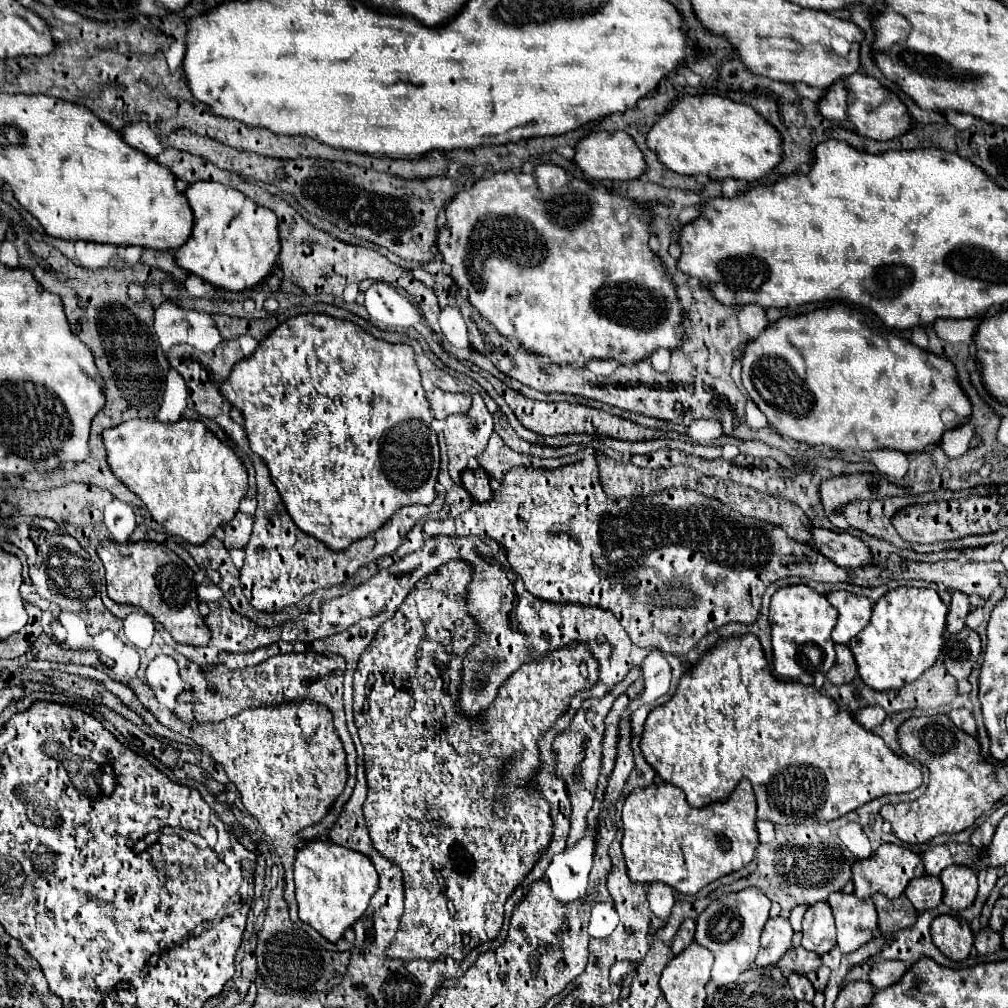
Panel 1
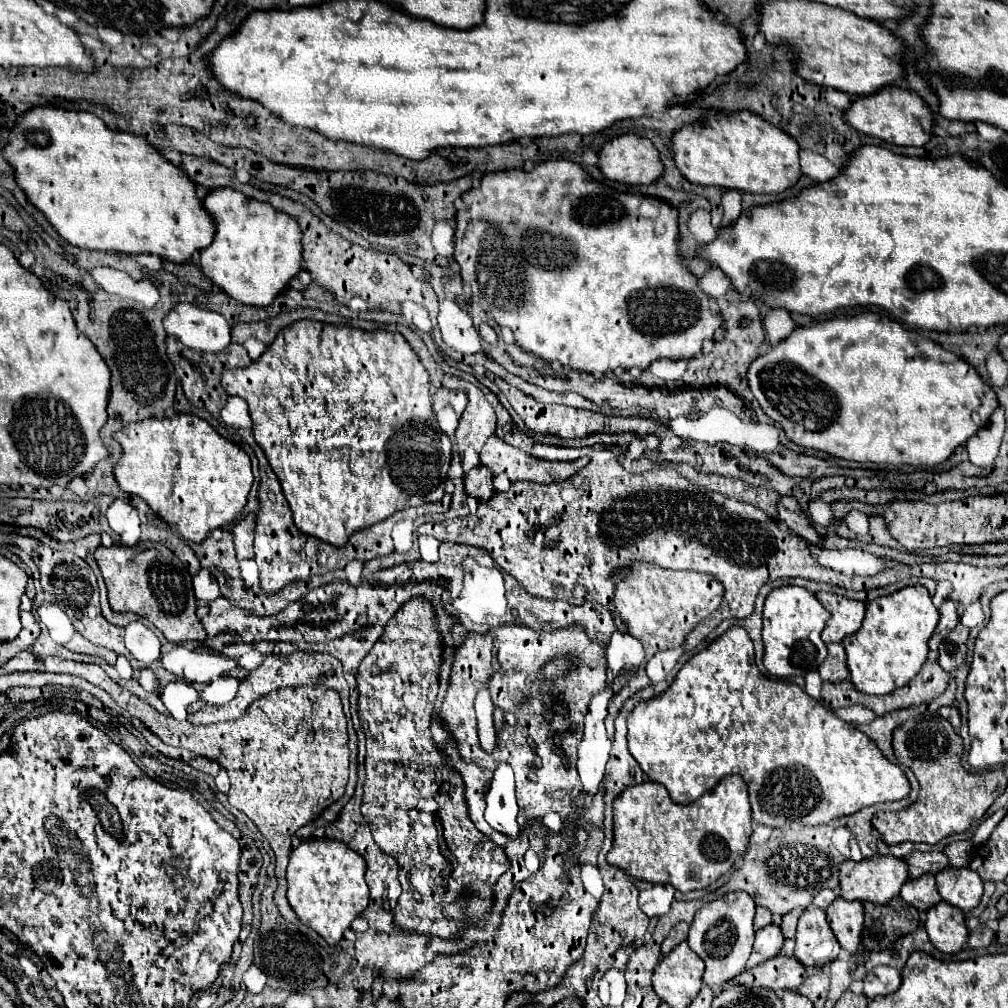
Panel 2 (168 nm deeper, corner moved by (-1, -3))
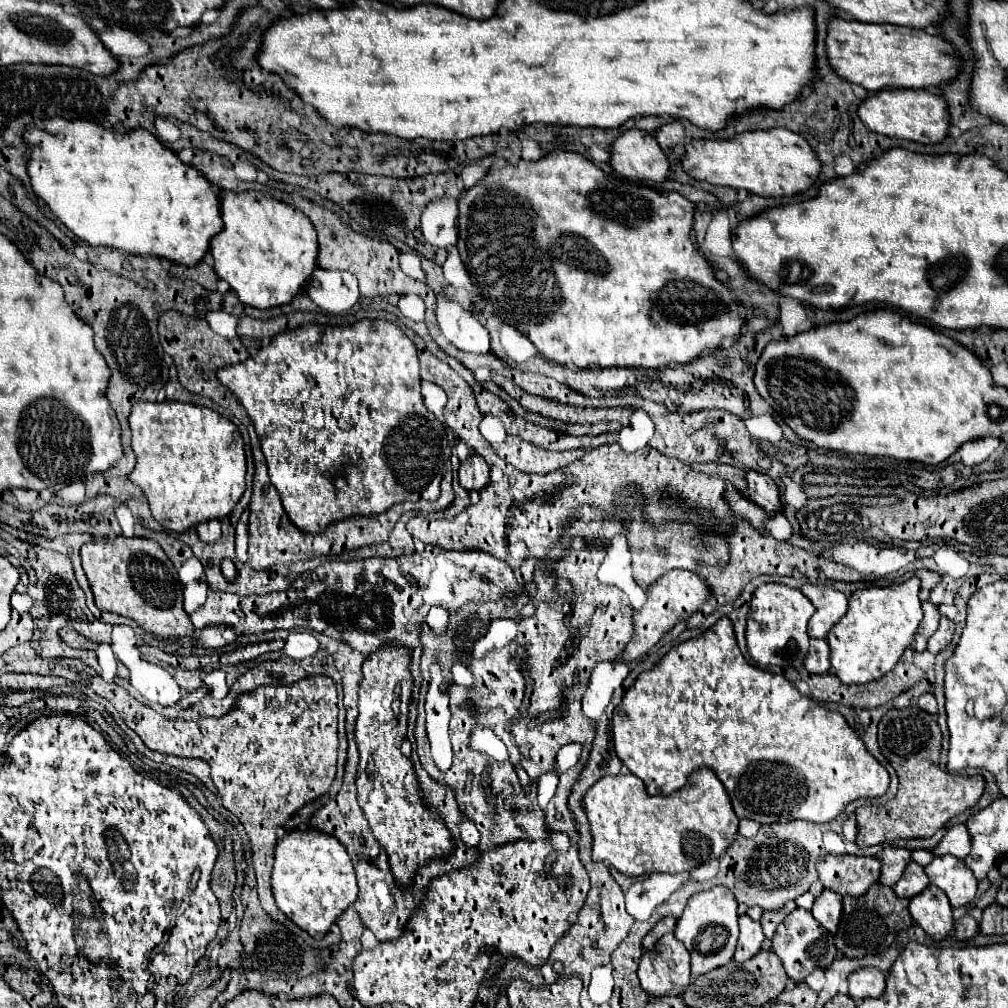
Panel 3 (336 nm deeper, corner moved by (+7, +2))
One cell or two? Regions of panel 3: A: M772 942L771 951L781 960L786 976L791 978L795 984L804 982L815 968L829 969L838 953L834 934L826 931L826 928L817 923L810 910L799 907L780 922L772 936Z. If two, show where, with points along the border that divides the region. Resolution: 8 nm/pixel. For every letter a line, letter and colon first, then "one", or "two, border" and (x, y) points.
A: one

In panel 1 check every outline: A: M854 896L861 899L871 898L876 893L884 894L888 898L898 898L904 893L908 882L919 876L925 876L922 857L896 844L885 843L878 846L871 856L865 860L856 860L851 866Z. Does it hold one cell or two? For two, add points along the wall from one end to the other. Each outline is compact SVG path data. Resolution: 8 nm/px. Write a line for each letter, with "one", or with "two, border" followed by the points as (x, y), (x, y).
A: one

